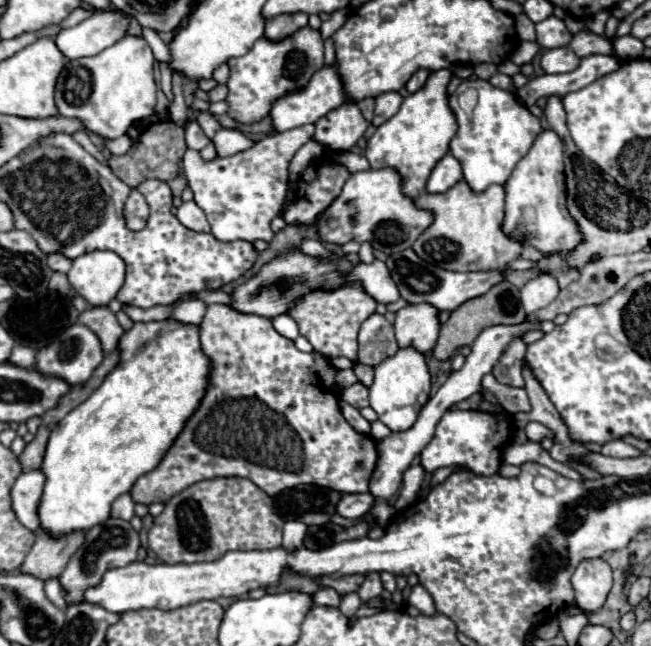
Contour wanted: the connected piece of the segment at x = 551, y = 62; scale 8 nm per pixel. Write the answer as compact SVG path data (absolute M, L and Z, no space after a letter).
M554 48L554 50L544 50L540 66L546 74L562 74L570 72L580 64L580 58L574 56L570 48Z

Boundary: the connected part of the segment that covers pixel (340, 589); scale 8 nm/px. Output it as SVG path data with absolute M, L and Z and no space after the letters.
M354 574L354 576L342 576L342 578L328 578L328 576L320 576L318 578L322 582L322 586L330 586L334 588L340 596L348 594L348 592L356 592L364 580L362 574Z

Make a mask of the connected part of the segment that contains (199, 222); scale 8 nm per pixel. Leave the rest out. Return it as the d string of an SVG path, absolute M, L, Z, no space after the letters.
M182 202L176 216L186 228L190 228L194 232L210 232L210 224L196 202Z

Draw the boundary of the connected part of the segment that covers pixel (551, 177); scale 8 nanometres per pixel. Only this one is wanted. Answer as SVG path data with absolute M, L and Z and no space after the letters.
M542 130L536 136L530 152L516 164L504 188L506 188L506 216L502 228L508 236L524 240L526 244L546 254L570 252L582 240L576 222L572 220L572 216L564 206L566 184L562 164L562 140L554 130Z

